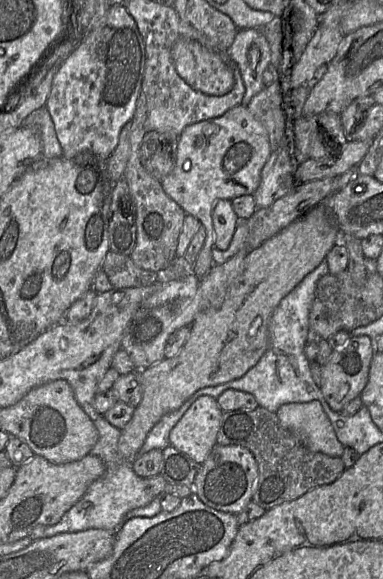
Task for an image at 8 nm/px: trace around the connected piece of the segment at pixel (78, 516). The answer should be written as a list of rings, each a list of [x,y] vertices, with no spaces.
[[[95,414],[93,422],[98,430],[99,438],[89,454],[99,457],[104,462],[105,473],[89,485],[82,498],[62,516],[58,523],[45,528],[44,537],[88,529],[105,529],[116,532],[129,511],[146,506],[157,497],[146,489],[144,478],[136,475],[131,467],[131,462],[125,460],[120,454],[118,441],[121,430],[111,425],[100,414]]]

